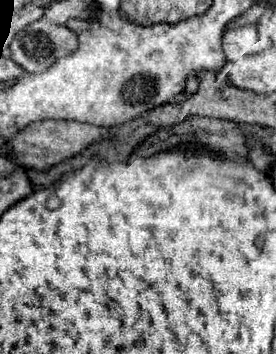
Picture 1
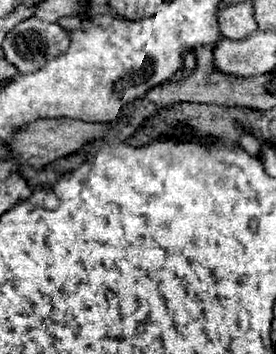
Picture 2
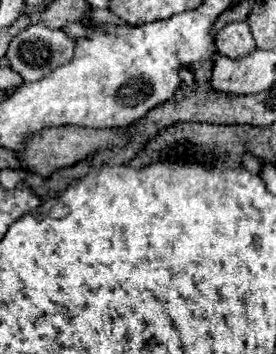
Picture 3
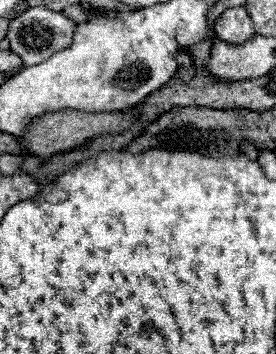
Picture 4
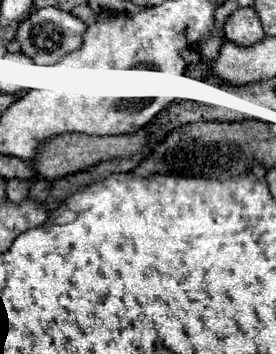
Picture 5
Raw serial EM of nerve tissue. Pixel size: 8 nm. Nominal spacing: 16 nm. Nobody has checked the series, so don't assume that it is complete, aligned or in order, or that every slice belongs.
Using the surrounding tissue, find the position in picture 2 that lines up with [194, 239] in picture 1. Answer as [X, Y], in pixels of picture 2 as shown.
[189, 226]

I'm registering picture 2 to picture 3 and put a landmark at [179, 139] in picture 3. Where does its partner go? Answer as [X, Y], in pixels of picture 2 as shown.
[179, 120]

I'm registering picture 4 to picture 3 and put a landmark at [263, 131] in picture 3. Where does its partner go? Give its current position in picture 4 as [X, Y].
[262, 116]

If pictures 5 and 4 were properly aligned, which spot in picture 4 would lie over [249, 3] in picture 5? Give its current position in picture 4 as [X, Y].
[241, 3]

